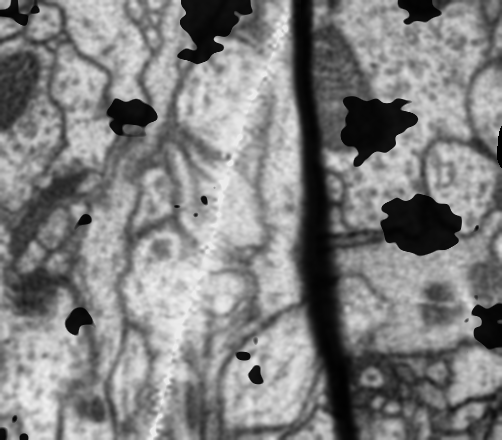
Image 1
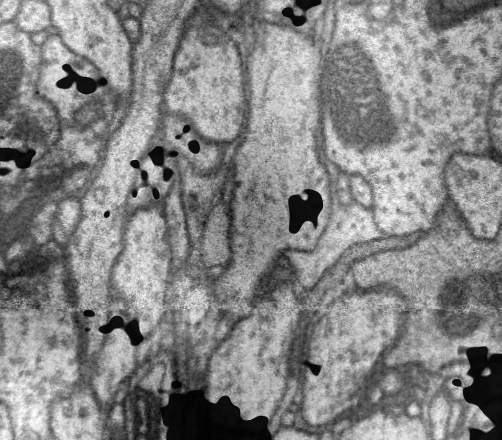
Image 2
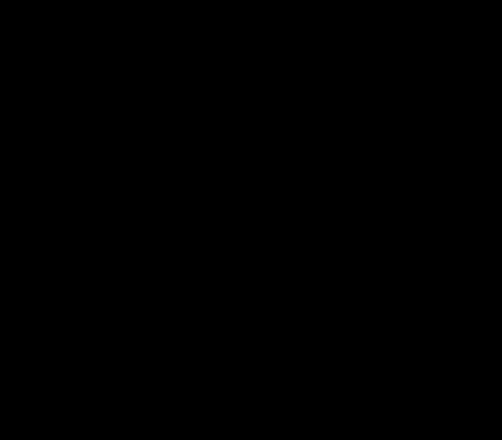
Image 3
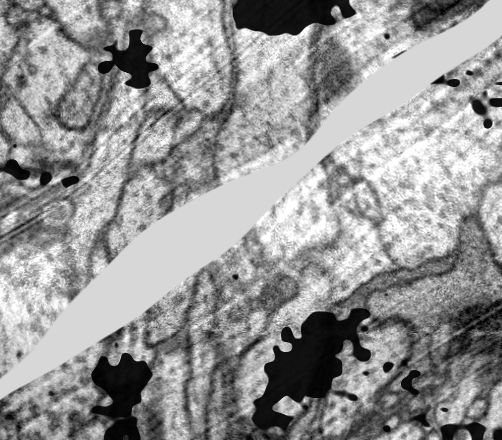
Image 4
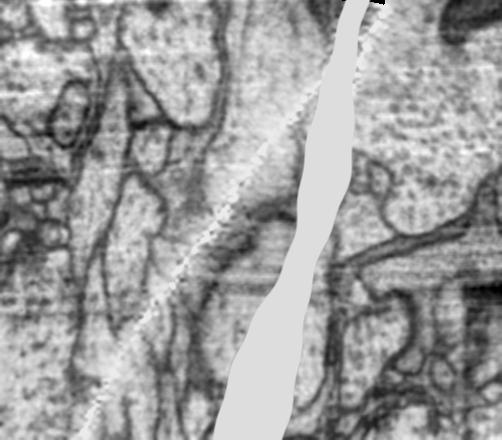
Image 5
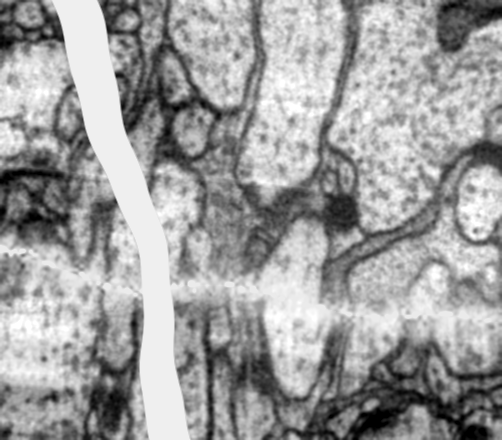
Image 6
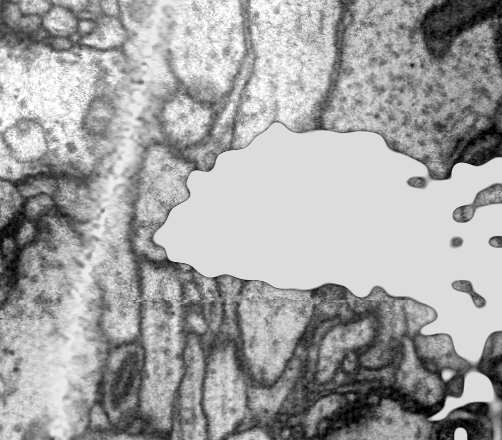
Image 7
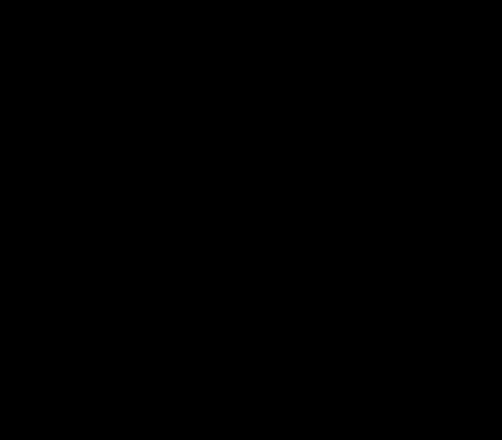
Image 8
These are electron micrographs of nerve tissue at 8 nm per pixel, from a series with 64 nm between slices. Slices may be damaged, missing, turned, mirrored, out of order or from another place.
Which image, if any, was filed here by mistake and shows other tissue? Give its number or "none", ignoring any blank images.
none

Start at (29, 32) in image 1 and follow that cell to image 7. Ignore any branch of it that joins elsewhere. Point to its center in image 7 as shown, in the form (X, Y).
(61, 23)

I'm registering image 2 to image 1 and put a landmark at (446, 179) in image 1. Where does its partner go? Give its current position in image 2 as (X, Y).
(463, 186)

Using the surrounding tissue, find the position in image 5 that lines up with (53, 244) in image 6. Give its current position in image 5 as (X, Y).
(56, 246)

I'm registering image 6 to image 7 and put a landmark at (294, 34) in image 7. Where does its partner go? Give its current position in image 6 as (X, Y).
(302, 37)

